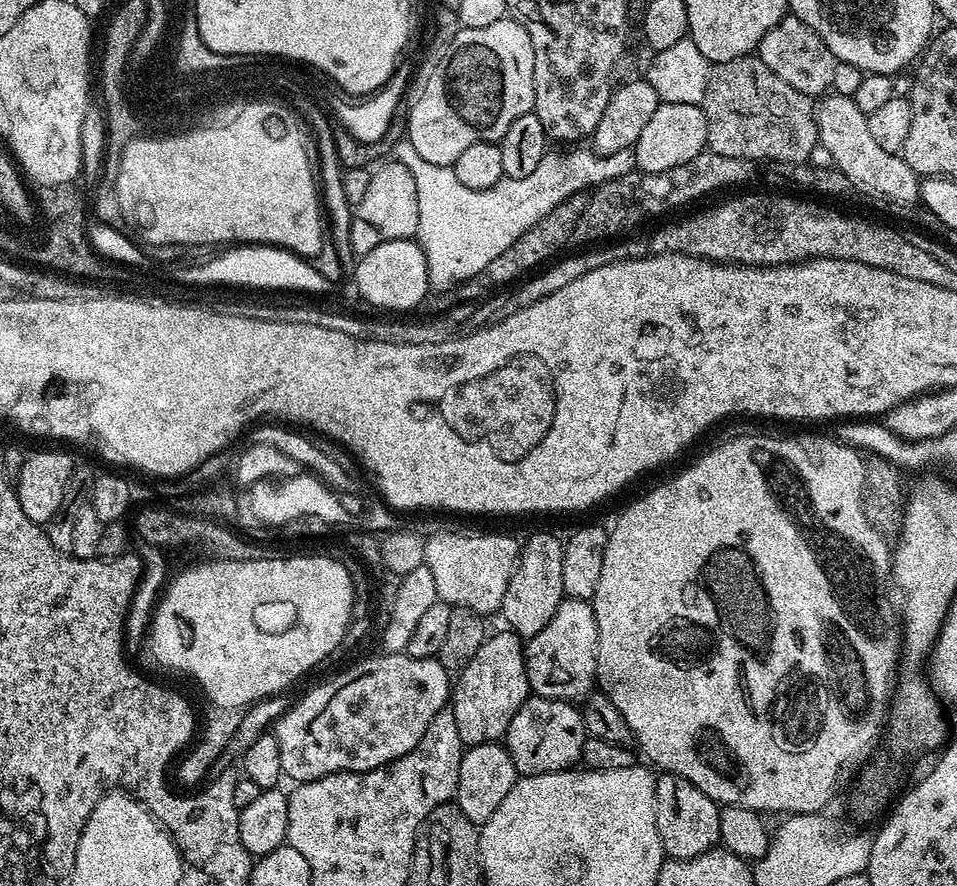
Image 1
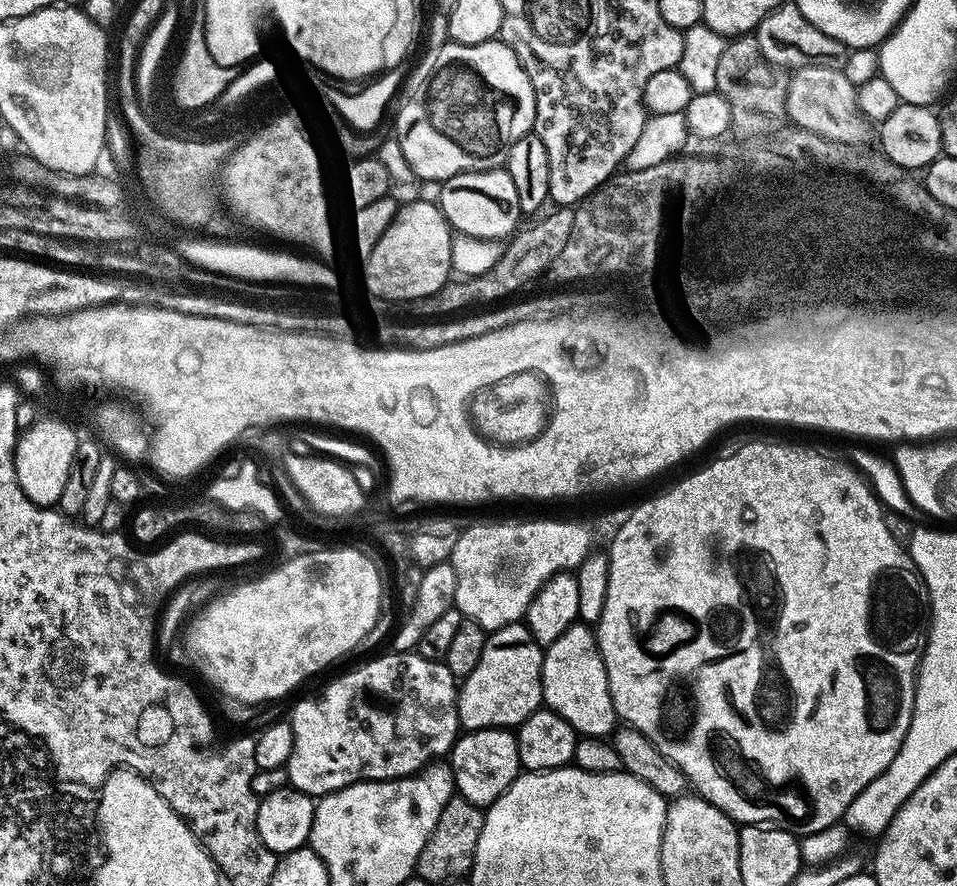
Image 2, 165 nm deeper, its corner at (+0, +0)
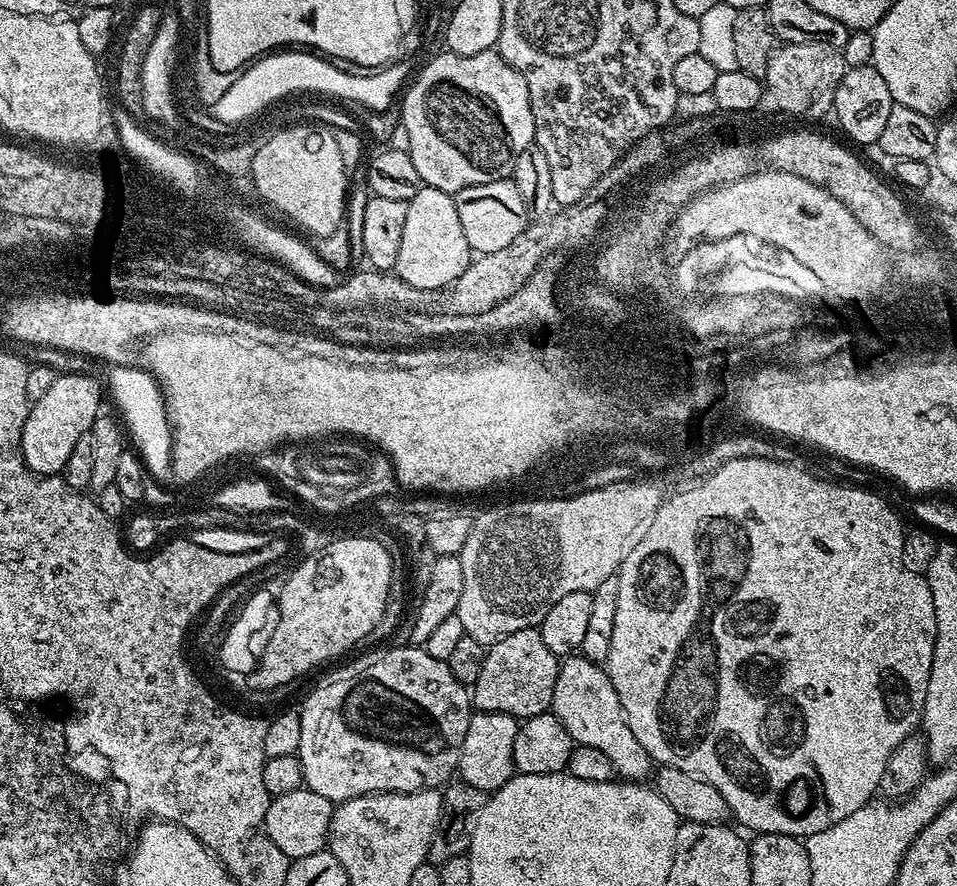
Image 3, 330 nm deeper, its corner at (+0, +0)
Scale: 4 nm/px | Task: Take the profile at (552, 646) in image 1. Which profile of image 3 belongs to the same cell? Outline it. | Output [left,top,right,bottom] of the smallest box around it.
[550,654,654,782]

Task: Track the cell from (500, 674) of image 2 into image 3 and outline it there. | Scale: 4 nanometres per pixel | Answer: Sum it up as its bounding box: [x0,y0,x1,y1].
[470,628,558,721]

